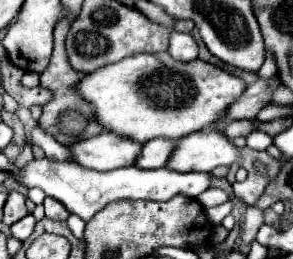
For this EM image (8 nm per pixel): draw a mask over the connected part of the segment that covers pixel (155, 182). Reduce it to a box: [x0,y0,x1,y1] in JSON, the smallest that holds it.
[22,159,212,221]

